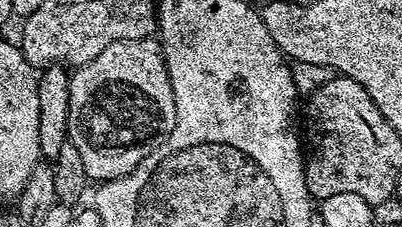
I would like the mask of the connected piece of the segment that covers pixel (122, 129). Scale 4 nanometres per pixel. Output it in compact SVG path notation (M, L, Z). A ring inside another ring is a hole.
M156 39L115 42L72 75L69 107L71 142L83 157L90 181L131 174L175 130L177 103L173 73Z

